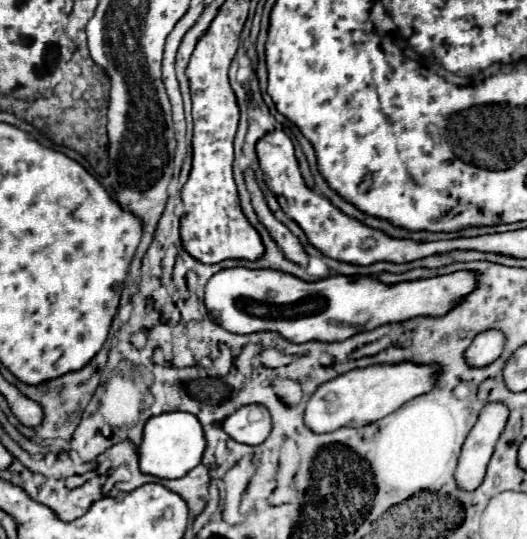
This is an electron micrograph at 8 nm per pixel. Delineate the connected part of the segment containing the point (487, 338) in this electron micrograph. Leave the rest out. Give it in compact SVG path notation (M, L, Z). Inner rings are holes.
M498 329L482 331L474 337L472 345L466 349L464 361L470 367L486 367L502 355L504 343L506 343L506 337L502 331L498 331Z

